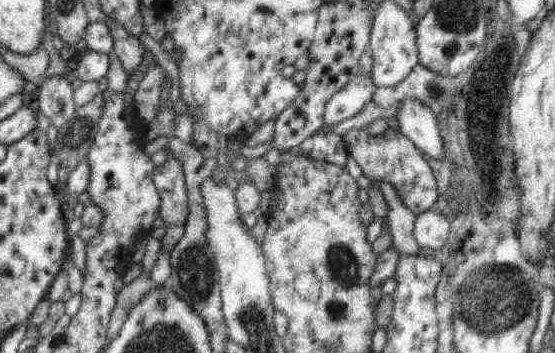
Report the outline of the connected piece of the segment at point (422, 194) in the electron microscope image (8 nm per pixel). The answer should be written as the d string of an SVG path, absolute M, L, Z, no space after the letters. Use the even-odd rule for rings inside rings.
M364 126L360 130L350 129L342 137L342 140L350 152L350 156L363 170L363 175L370 180L389 182L397 190L402 202L415 216L434 206L434 203L438 200L439 192L432 169L426 162L423 153L406 136L403 136L400 130L390 128L384 135L375 137L368 134ZM395 134L398 138L397 141L389 137Z

